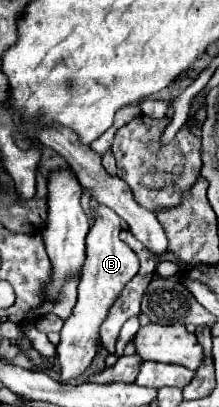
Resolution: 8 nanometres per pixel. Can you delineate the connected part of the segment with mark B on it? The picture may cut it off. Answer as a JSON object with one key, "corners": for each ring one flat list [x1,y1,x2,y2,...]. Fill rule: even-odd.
{"corners":[[98,205,94,209,94,223,90,227,90,233,86,237,86,261,82,267,82,279,78,285,78,303,70,315,70,319,64,321,64,327,60,331,60,343,56,345,58,361,60,361,60,377,64,381,80,377,92,363,96,355,96,341,102,321,106,319,106,311,110,309,112,301,120,295,122,287,138,273,138,257,126,243,118,239,118,233,122,229,122,219,106,207]]}

